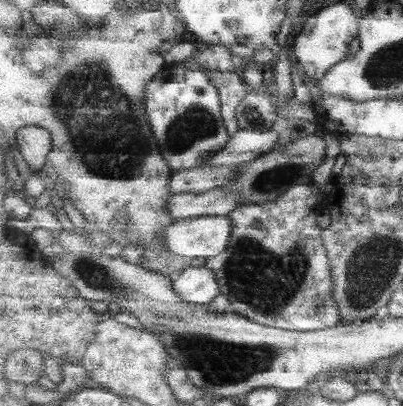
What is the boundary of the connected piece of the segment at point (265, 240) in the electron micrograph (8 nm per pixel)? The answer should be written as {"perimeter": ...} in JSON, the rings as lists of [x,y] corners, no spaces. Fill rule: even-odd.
{"perimeter":[[[314,186],[294,188],[275,201],[259,206],[244,206],[228,216],[233,222],[233,242],[225,253],[210,257],[206,265],[218,276],[221,292],[233,302],[232,310],[260,324],[291,331],[312,332],[342,323],[342,313],[335,297],[335,277],[325,243],[326,226],[318,222],[320,196]]]}

